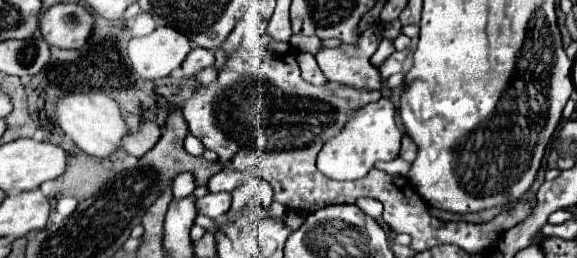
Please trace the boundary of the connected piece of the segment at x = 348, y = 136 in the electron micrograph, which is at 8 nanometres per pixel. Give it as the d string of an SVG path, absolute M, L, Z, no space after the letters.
M381 98L364 106L339 135L323 145L317 157L317 167L331 179L361 179L369 173L375 161L391 161L398 157L399 145L401 131L395 122L395 106L389 99Z

